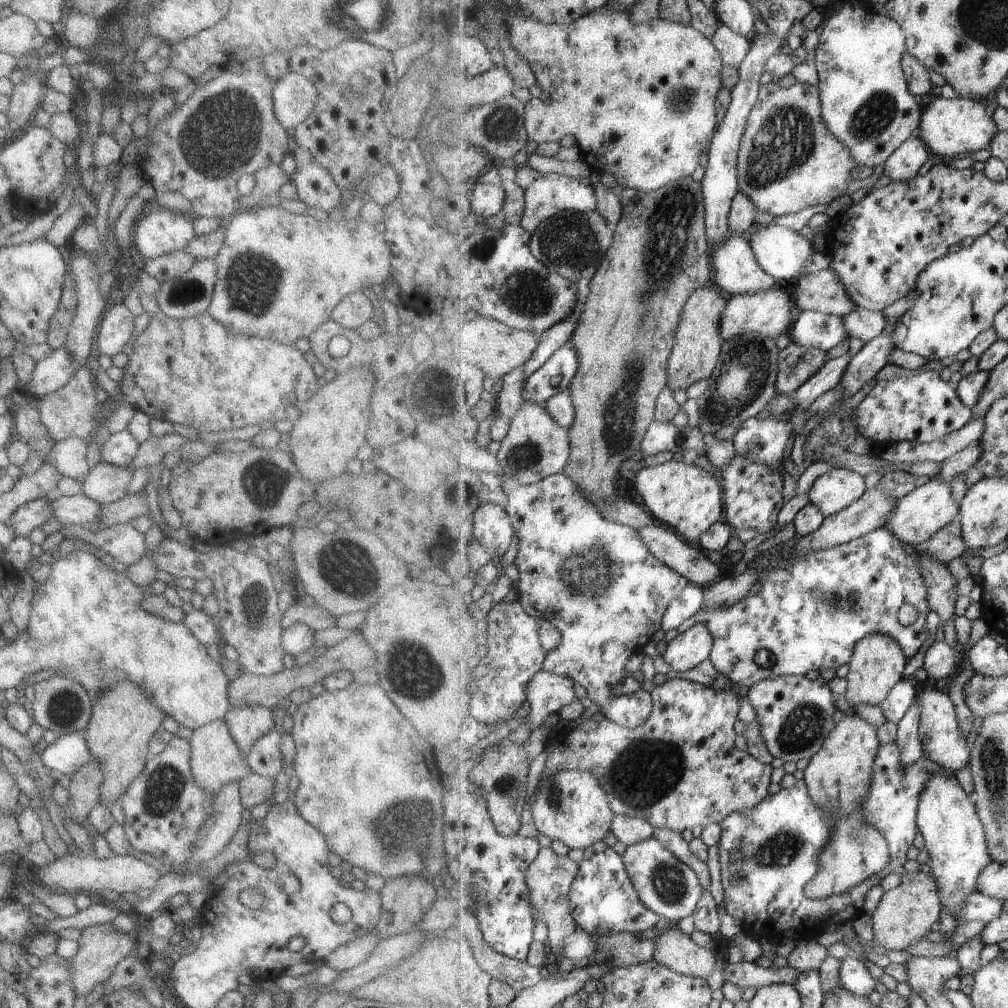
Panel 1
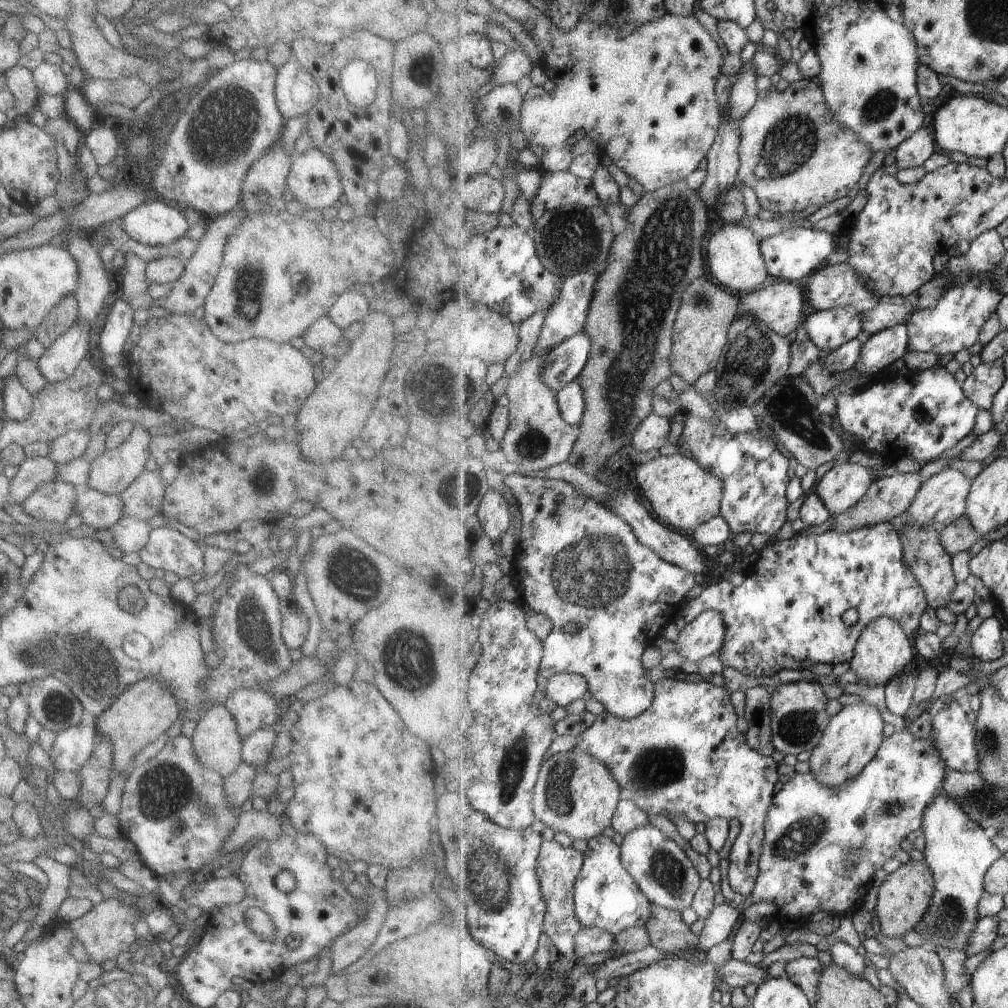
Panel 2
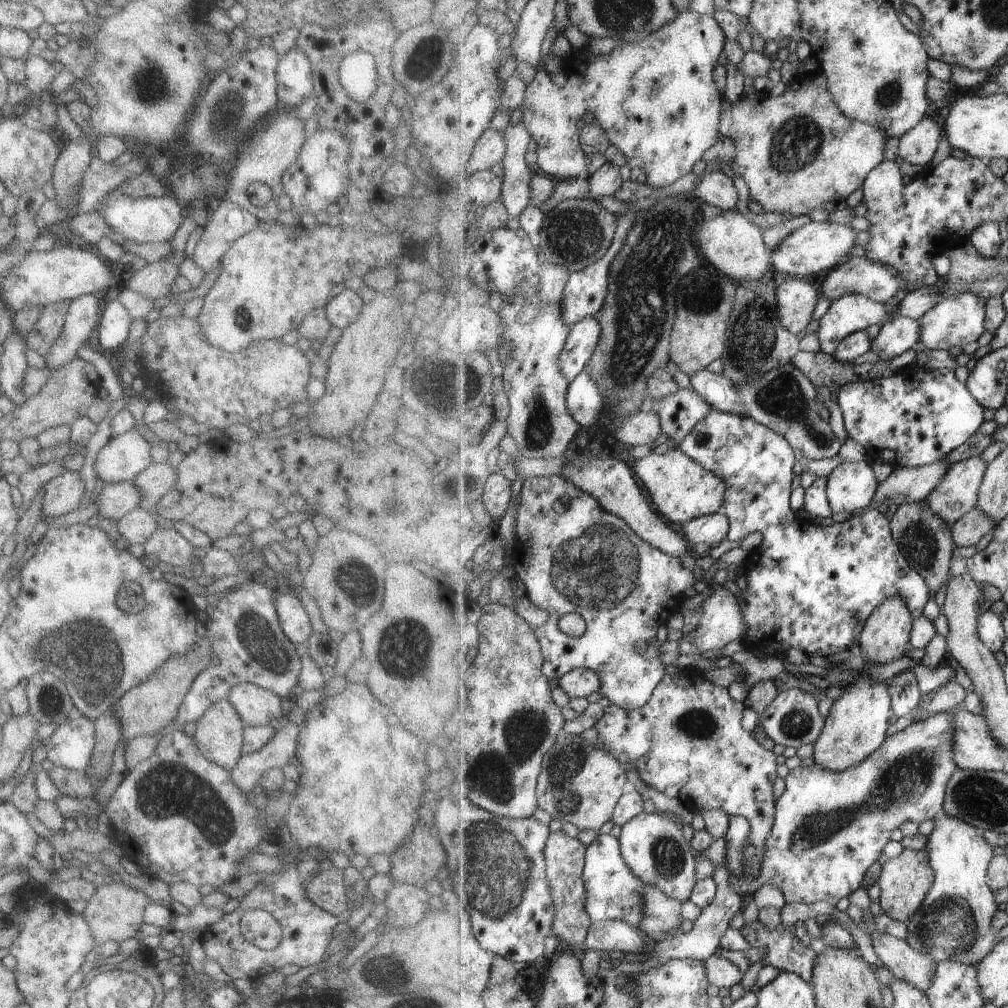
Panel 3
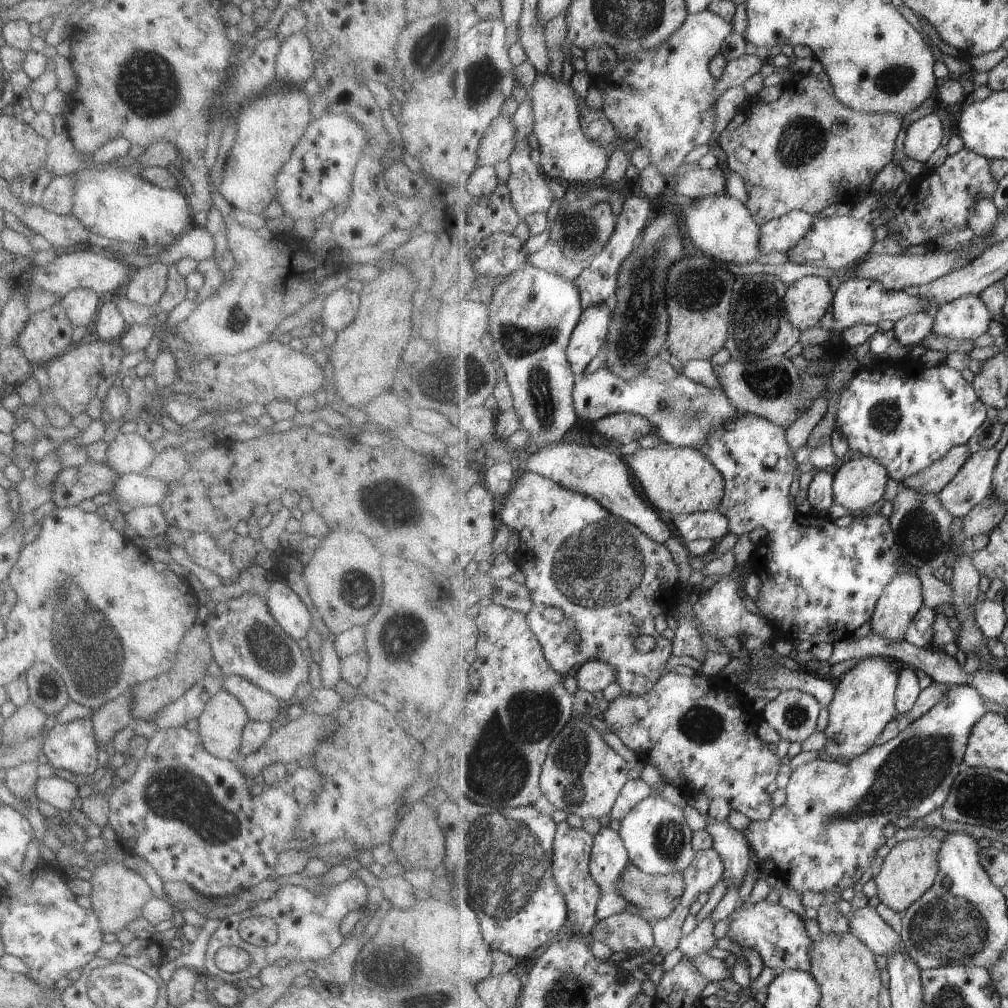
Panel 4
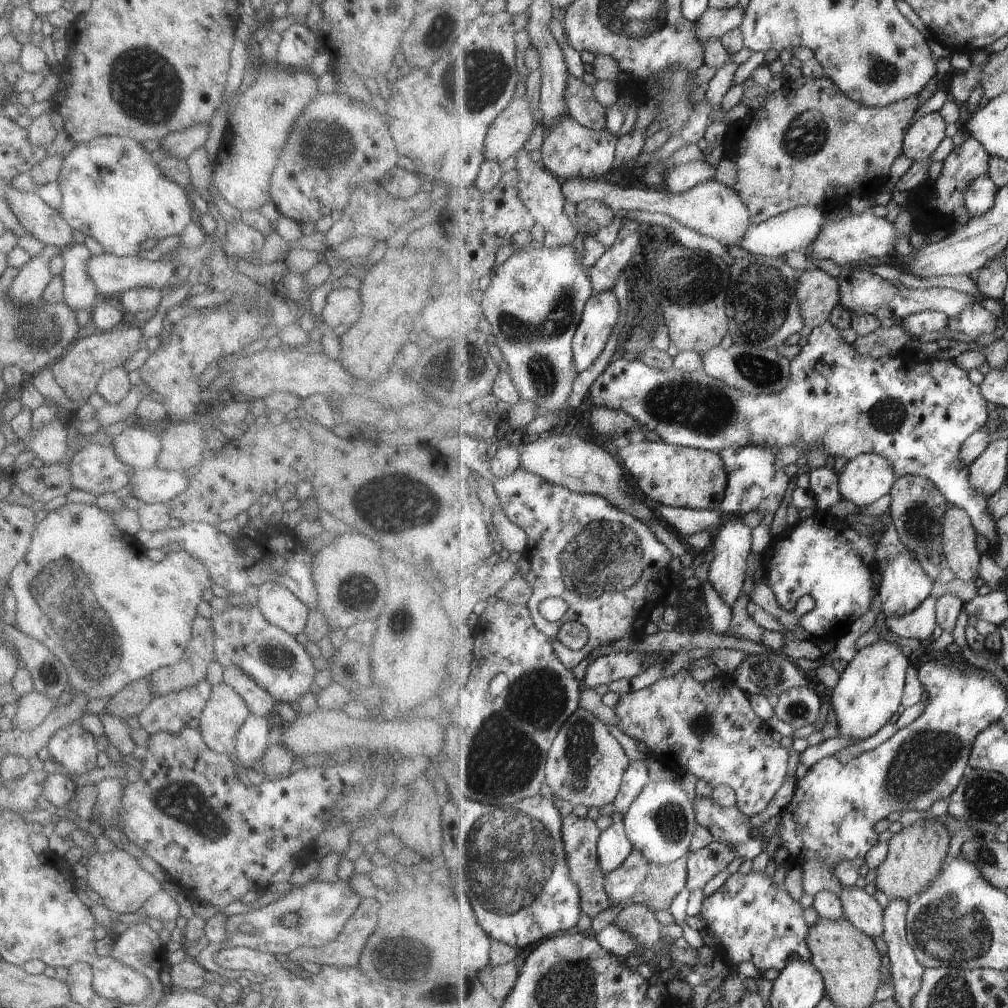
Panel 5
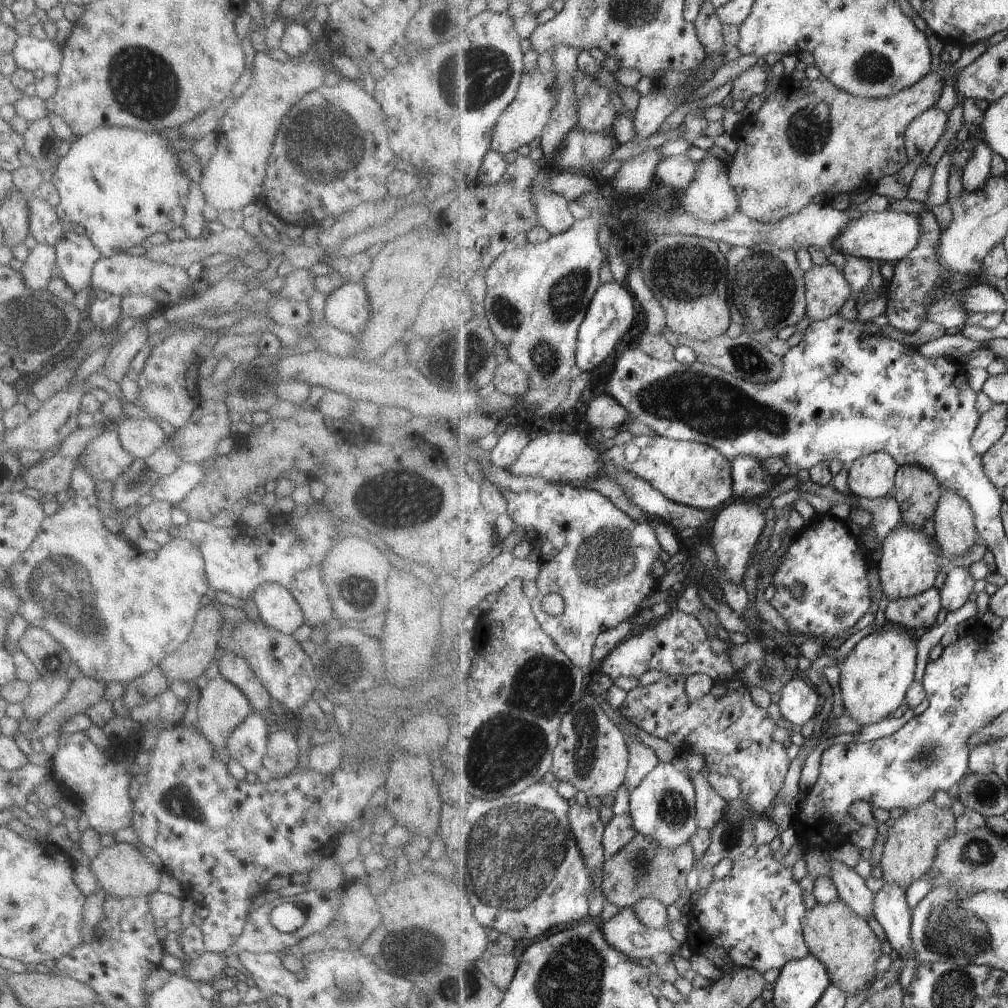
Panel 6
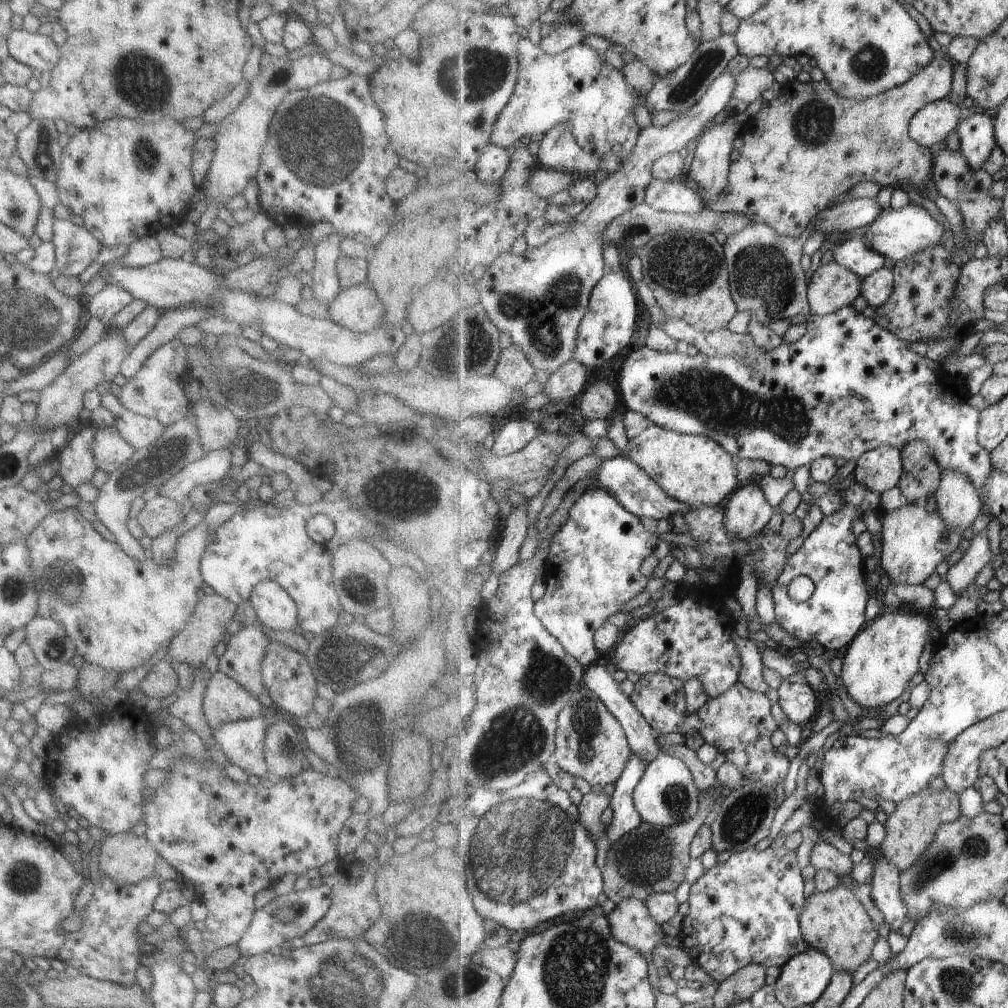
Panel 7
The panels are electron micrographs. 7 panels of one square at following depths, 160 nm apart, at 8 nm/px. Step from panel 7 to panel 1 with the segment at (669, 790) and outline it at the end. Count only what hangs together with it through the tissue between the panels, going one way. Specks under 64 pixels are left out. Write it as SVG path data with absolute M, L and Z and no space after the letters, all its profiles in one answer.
M653 836L636 845L626 847L622 856L628 867L629 876L632 877L633 884L640 893L640 899L653 912L659 913L662 918L672 923L683 920L685 916L693 916L699 901L705 894L699 882L699 875L665 848L661 841Z

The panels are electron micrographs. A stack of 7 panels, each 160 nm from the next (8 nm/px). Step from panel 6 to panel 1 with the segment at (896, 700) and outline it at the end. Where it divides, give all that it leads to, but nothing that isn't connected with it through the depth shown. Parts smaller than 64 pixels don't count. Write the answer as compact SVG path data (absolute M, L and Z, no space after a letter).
M855 714L844 715L803 771L810 796L836 821L828 845L820 852L820 871L804 888L810 899L845 895L873 875L879 875L891 862L888 838L864 815L864 802L872 791L874 763L882 745L878 729Z

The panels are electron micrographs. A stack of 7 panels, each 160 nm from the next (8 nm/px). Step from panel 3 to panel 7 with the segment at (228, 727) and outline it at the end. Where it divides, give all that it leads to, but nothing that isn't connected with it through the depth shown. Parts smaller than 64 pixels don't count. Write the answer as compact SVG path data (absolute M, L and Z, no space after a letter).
M213 672L207 679L202 710L212 732L225 722L259 717L261 707L255 697L223 672Z

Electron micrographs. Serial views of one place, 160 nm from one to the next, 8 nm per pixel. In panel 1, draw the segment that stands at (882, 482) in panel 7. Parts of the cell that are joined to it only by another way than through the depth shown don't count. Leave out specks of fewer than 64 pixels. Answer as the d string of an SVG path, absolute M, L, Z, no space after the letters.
M835 468L813 483L808 498L828 517L845 510L867 491L864 476L851 469Z

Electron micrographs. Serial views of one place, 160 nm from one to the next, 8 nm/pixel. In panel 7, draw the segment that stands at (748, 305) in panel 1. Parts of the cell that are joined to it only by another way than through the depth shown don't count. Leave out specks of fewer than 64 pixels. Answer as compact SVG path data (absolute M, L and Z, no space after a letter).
M833 261L820 266L808 284L808 300L812 315L826 316L852 306L861 296L864 280L849 268Z

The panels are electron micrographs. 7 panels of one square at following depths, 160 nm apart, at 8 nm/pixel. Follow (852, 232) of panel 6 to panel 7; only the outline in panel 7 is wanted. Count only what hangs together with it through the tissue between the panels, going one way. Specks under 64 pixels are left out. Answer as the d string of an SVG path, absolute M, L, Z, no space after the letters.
M911 203L905 208L884 210L883 214L868 226L864 238L871 244L871 248L875 248L896 264L915 253L923 252L925 248L943 244L943 234L945 228L942 224L939 224L925 208Z

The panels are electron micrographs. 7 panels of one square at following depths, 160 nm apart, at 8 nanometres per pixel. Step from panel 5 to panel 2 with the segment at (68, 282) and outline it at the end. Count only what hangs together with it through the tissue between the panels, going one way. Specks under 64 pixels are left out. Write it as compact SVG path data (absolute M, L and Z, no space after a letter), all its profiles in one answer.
M73 321L35 360L38 373L46 383L59 382L71 376L79 361L88 356L88 329L84 323Z

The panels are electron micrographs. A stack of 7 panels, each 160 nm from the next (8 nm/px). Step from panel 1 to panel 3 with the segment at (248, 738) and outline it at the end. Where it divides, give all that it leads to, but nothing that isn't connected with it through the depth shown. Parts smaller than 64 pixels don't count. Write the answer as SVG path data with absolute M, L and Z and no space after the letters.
M249 683L234 684L226 699L238 714L243 728L267 725L273 718L281 720L281 699L271 691Z

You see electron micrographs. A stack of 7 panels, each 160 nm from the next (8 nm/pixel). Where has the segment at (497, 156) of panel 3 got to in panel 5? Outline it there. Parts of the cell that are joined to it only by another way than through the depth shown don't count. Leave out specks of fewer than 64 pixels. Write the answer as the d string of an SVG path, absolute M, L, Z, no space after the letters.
M526 94L519 99L513 99L495 119L488 132L488 138L485 139L486 160L501 163L515 156L527 144L539 123Z

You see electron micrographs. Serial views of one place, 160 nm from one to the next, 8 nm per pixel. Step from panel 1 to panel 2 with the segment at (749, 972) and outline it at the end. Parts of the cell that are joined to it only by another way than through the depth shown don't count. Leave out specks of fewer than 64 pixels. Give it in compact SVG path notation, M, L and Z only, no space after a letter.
M731 959L720 969L718 977L726 982L731 988L743 989L747 984L757 984L760 987L770 979L768 968L761 968L749 962Z

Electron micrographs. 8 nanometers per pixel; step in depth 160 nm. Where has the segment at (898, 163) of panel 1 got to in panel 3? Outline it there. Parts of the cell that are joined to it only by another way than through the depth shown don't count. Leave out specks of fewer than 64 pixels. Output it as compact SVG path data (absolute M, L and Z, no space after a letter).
M925 117L912 131L899 139L898 156L909 164L929 166L937 154L944 128Z

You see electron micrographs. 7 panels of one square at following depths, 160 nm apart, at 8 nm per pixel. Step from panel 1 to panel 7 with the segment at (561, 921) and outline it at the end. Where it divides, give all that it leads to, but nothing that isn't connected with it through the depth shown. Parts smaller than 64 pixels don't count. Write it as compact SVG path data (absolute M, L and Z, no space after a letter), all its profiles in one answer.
M590 792L585 795L578 805L581 812L581 822L585 824L585 828L589 830L589 834L593 836L595 842L599 842L605 836L605 828L601 820L601 814L610 807L611 797L606 796L604 792Z

